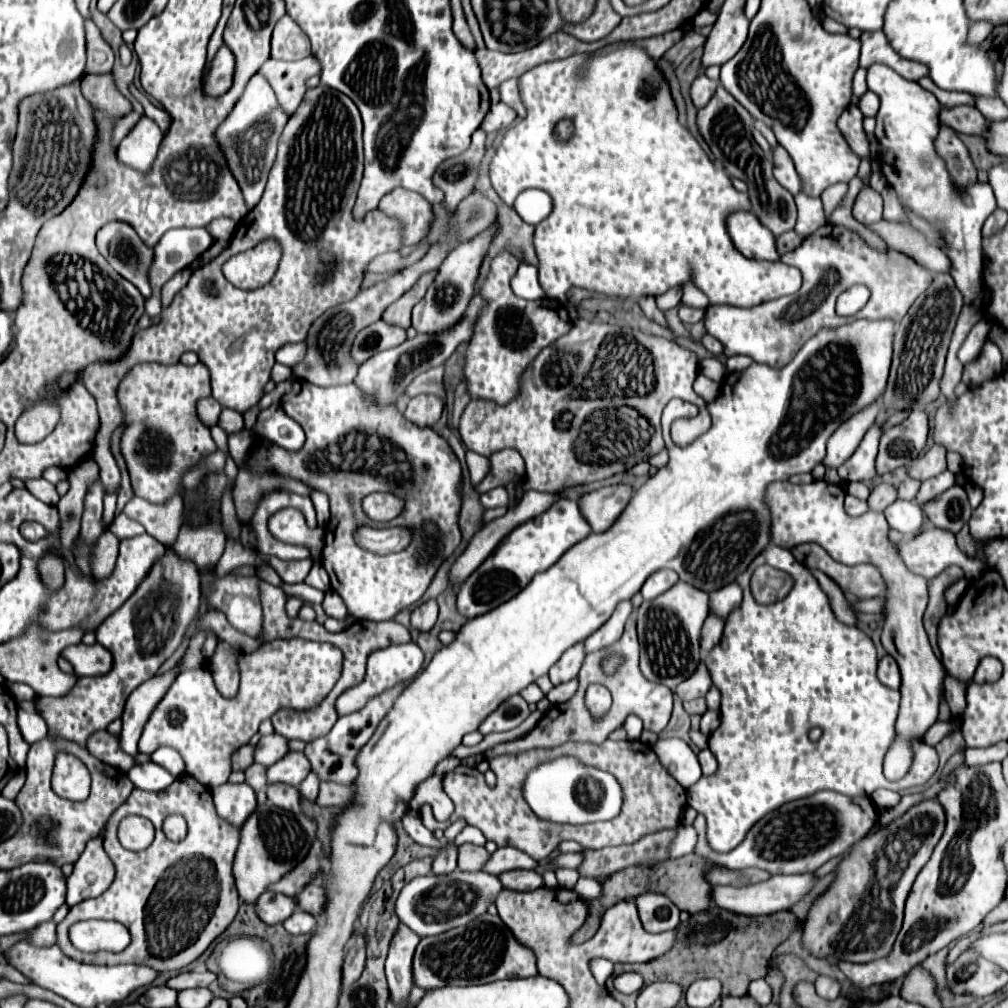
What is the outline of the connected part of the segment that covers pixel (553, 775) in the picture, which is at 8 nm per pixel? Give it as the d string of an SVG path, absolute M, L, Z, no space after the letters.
M560 756L532 768L522 784L522 796L540 820L554 824L588 824L612 820L618 816L622 806L622 790L618 780L600 768L582 764L574 756Z

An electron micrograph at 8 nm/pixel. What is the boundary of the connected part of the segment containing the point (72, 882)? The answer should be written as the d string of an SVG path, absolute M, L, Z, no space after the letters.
M102 838L90 840L66 880L66 904L74 906L82 900L100 896L112 884L112 878L114 866L102 848Z

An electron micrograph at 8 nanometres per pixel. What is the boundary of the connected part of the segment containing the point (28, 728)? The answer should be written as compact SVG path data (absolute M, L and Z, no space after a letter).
M26 700L18 704L18 726L28 744L34 744L42 740L42 736L48 734L46 720L42 718L36 700Z

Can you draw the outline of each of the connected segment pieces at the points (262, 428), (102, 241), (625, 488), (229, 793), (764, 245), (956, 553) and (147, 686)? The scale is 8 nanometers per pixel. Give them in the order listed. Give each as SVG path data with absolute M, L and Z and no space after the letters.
M272 404L270 408L258 414L254 432L288 452L298 452L306 442L306 436L300 424L294 422L290 416L286 416L280 404Z
M110 222L98 232L96 244L100 254L120 276L130 280L146 298L152 296L148 274L154 250L140 240L132 226L124 222Z
M614 484L580 498L582 514L586 516L586 520L590 520L594 532L606 532L618 520L632 498L632 492L634 490L628 484Z
M222 784L212 790L216 814L220 820L228 822L234 828L242 828L248 816L256 808L254 790L248 784Z
M736 212L728 220L728 232L734 246L752 260L778 262L780 252L776 246L776 236L762 226L762 222L750 212Z
M932 528L932 530L924 530L920 532L918 536L902 542L902 544L896 544L896 552L900 554L900 558L904 560L906 568L912 572L912 574L918 574L926 580L930 578L936 578L938 574L942 574L946 568L950 566L959 566L965 575L966 580L978 580L986 568L986 564L978 558L968 558L966 554L962 554L962 550L958 548L956 544L956 538L952 532L942 532L940 528Z
M172 668L170 672L162 674L162 676L154 676L150 680L146 680L144 684L138 686L138 690L134 690L128 696L126 702L126 710L122 714L122 732L120 732L120 748L134 756L140 732L150 716L150 710L154 710L154 706L162 700L162 696L168 692L170 684L174 682L174 672L176 668Z

